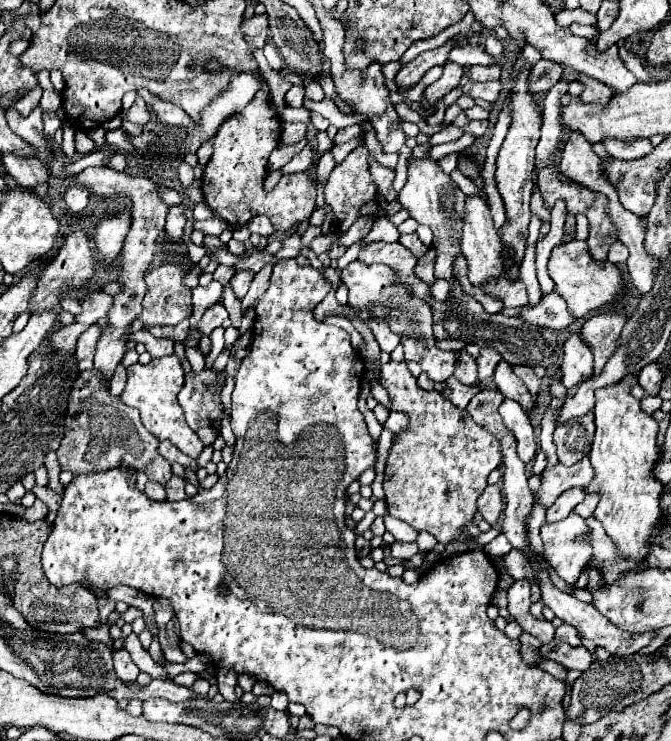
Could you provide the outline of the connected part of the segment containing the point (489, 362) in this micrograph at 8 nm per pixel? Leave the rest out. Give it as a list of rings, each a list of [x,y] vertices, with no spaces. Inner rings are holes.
[[[482,348],[480,350],[480,356],[478,356],[478,376],[480,376],[480,380],[484,380],[484,378],[490,378],[492,374],[494,374],[494,370],[496,370],[496,364],[502,360],[502,356],[496,352],[496,350],[492,350],[492,348]]]

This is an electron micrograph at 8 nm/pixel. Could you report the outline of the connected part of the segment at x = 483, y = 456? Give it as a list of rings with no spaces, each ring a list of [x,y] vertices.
[[[390,360],[390,362],[382,364],[382,386],[388,390],[388,394],[390,394],[390,398],[392,398],[394,410],[406,412],[406,414],[410,416],[410,426],[408,426],[408,430],[394,438],[394,446],[390,448],[390,456],[388,456],[388,464],[386,464],[386,472],[384,472],[384,492],[386,492],[388,514],[394,516],[394,518],[398,518],[398,520],[402,520],[402,522],[406,522],[406,524],[410,524],[416,532],[422,532],[422,530],[430,532],[430,534],[432,534],[438,542],[442,542],[442,544],[448,544],[448,542],[452,542],[454,538],[464,538],[466,534],[462,534],[462,526],[466,526],[466,524],[474,518],[474,514],[476,514],[476,500],[478,500],[478,496],[484,492],[484,488],[488,486],[488,474],[502,462],[500,442],[498,442],[492,434],[488,434],[482,426],[478,426],[466,410],[456,408],[456,406],[454,406],[450,400],[446,400],[440,392],[438,392],[438,394],[430,394],[430,392],[420,390],[418,384],[416,384],[416,378],[414,378],[414,376],[410,374],[410,370],[406,368],[406,362],[394,362],[394,360]]]

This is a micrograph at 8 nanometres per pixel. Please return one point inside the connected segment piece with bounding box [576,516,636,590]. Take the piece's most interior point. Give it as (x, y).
(604, 558)

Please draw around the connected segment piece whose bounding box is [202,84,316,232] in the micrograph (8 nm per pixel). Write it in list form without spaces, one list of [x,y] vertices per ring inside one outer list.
[[[268,84],[254,96],[242,114],[228,118],[212,138],[214,154],[204,168],[202,192],[210,210],[224,218],[230,228],[242,228],[250,218],[264,214],[278,232],[288,232],[294,224],[308,220],[316,208],[316,184],[310,174],[286,174],[266,192],[264,178],[272,150],[280,142],[280,120],[268,100]]]

